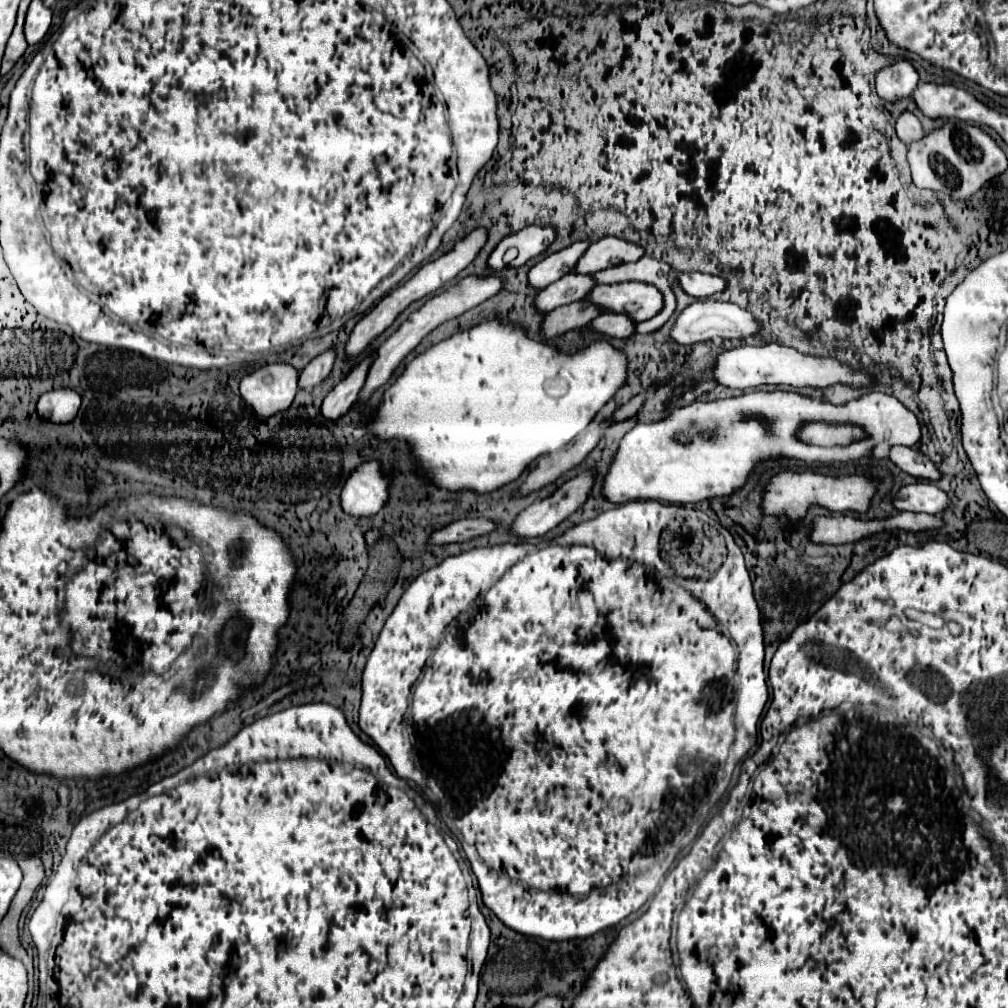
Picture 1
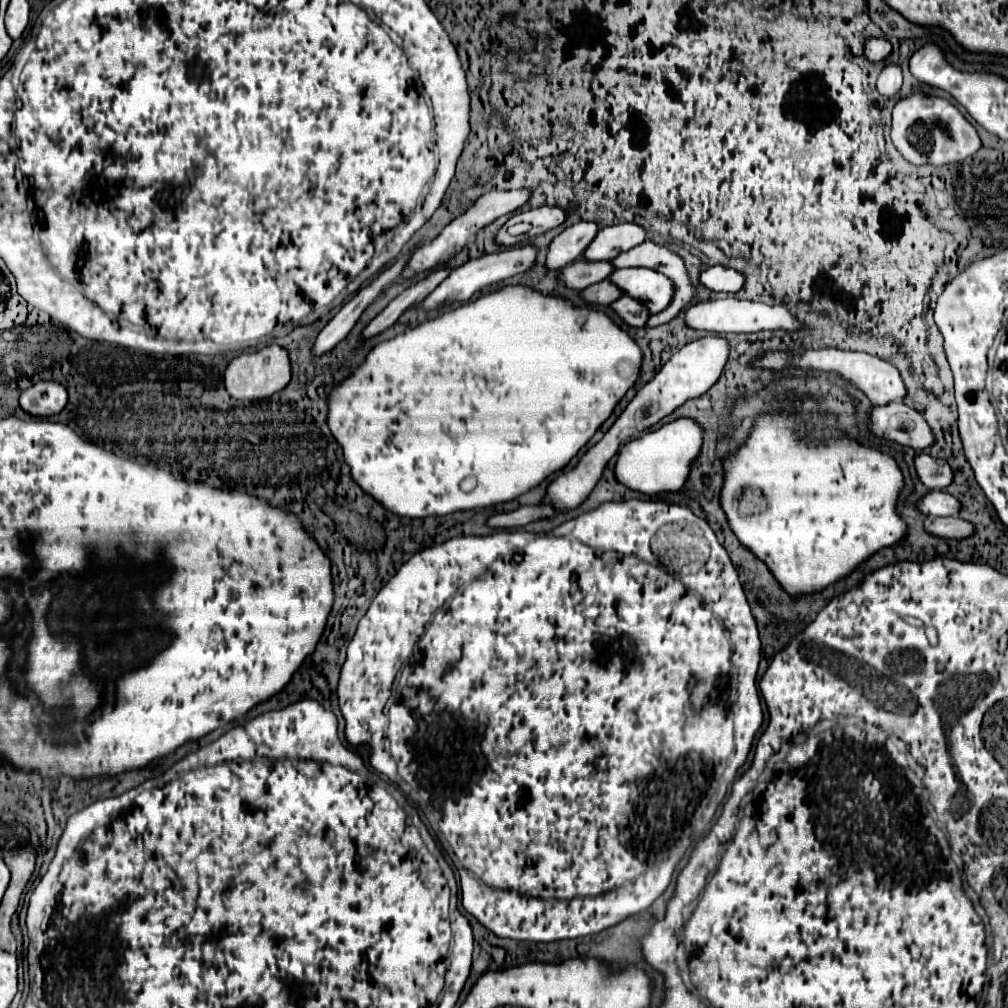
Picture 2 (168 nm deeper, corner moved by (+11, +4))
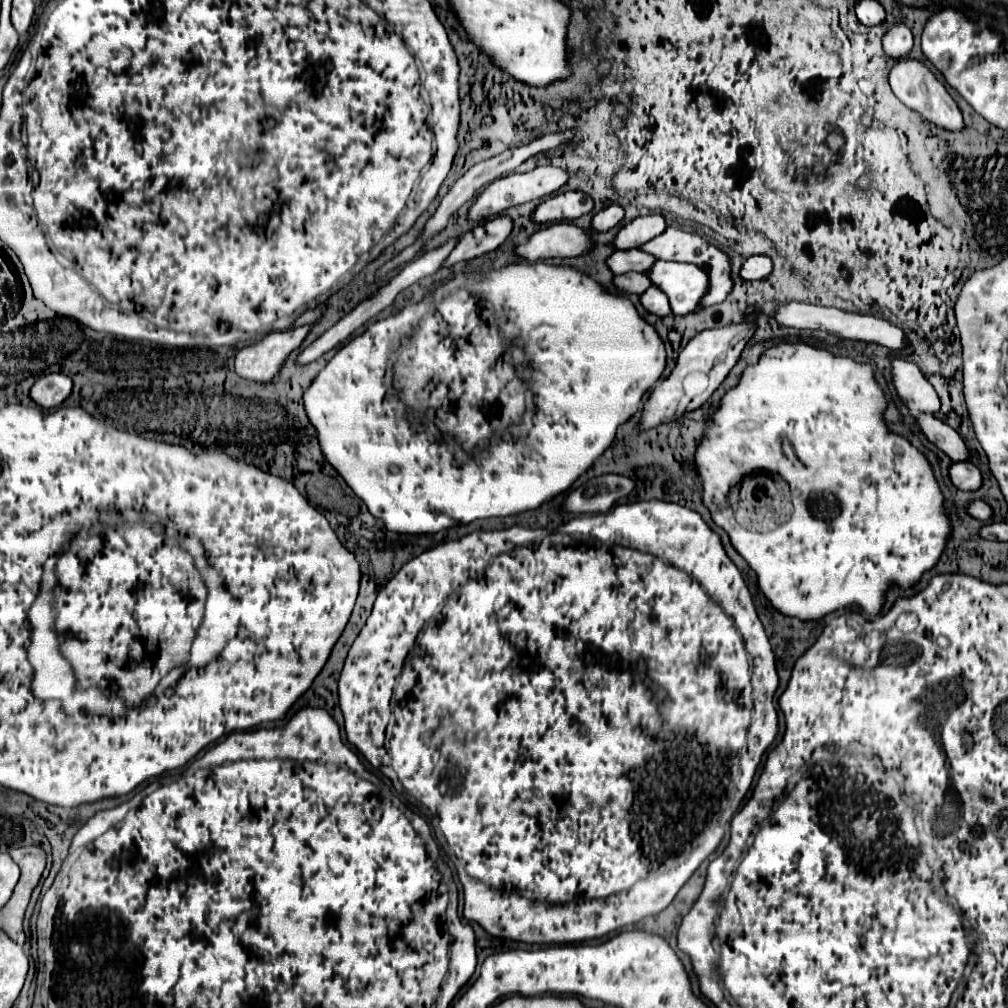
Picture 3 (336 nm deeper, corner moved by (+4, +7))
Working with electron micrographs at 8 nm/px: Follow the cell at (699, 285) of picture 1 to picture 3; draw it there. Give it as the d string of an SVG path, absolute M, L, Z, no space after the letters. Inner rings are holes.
M759 254L759 256L751 256L743 262L743 268L741 268L741 278L743 280L761 280L761 278L767 278L773 270L773 262L769 256L765 254Z

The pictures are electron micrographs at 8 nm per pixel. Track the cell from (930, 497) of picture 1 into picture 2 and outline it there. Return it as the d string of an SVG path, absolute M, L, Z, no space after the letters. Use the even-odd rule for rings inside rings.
M928 491L928 495L924 495L918 501L918 509L928 517L948 517L948 515L958 515L960 503L950 493Z

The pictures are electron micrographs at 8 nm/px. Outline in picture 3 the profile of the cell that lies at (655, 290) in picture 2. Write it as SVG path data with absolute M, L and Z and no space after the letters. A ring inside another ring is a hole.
M659 260L647 274L669 296L673 314L695 312L709 290L709 274L701 266Z

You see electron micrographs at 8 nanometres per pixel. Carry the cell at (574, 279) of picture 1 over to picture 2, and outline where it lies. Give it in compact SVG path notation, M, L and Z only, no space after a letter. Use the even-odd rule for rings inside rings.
M576 259L574 263L566 265L564 269L560 269L558 273L558 281L568 287L568 289L586 289L602 279L606 279L610 273L614 271L614 267L608 261L584 261L584 259Z

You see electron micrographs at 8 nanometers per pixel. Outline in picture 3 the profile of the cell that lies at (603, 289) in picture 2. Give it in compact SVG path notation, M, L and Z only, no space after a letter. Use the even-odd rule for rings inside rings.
M627 272L621 276L615 276L615 286L627 294L643 294L653 282L649 280L647 274L641 272Z

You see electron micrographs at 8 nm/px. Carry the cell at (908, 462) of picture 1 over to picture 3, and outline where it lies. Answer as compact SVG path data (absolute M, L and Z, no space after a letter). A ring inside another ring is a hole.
M955 462L949 468L949 476L953 480L953 484L961 490L979 490L983 484L983 476L981 470L971 464L971 462Z

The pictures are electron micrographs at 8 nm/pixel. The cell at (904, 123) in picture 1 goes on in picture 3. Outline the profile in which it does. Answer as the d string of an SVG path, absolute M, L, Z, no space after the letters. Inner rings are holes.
M895 22L885 34L883 34L883 50L891 58L903 58L913 48L913 36L905 22Z

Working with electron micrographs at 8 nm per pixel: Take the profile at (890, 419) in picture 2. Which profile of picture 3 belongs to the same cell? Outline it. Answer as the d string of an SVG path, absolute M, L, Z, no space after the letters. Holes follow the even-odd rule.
M921 414L921 416L917 418L917 426L925 432L925 436L927 436L935 446L939 446L943 452L947 452L947 454L953 458L953 462L967 462L967 460L971 458L971 452L969 452L969 448L965 446L961 434L959 434L955 428L947 426L945 422L937 420L935 416L931 416L931 414Z

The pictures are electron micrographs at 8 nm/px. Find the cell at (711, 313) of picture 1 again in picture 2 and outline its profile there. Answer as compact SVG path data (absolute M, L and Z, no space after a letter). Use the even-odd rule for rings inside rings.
M734 297L726 299L708 299L708 301L698 301L692 303L686 309L684 323L690 329L696 331L708 331L708 333L754 333L754 331L764 331L764 329L786 329L786 331L796 331L802 329L802 325L788 313L786 307L782 305L764 305L764 303L754 303L754 301L742 301Z

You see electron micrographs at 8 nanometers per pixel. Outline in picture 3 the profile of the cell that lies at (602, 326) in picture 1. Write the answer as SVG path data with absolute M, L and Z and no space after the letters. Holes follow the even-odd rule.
M651 286L643 296L641 296L641 304L645 310L649 310L651 314L657 314L657 316L667 316L671 314L671 308L669 308L669 298L665 296L665 292L661 292L659 288Z

